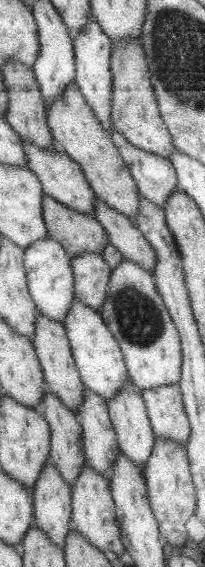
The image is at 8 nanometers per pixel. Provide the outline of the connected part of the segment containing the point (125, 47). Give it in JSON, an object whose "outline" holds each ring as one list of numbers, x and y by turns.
{"outline":[[140,37,112,43,110,71,112,74,112,95,110,121,129,145,161,158,169,158,175,150,171,135,166,129,158,111,155,93,150,83,148,64]]}

